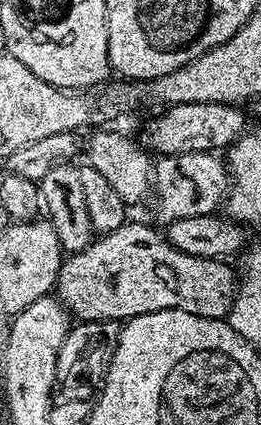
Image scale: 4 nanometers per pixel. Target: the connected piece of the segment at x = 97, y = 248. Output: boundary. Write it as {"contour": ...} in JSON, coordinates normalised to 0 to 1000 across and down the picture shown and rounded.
{"contour":[[[487,518],[441,541],[349,567],[307,595],[264,600],[241,614],[222,635],[215,699],[303,758],[421,758],[437,748],[494,753],[602,729],[701,729],[785,748],[862,751],[897,718],[904,689],[904,645],[897,654],[893,640],[862,621],[862,614],[831,607],[770,607],[682,591],[582,534]]]}

